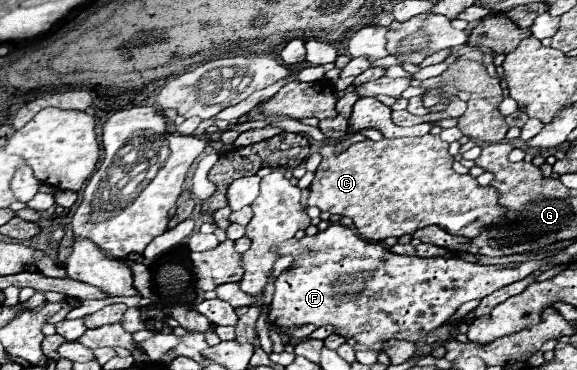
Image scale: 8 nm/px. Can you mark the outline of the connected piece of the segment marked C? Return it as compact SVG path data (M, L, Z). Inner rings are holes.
M425 134L425 136L419 136L419 138L383 138L381 142L373 142L373 140L365 138L365 140L355 142L353 146L349 146L343 154L333 154L333 144L325 144L325 146L321 148L323 162L319 164L319 168L317 168L317 172L315 172L315 178L313 178L311 186L309 186L309 200L307 200L307 204L309 204L309 206L317 206L321 212L339 214L339 216L349 216L349 218L353 220L357 232L359 232L363 238L373 240L373 242L381 242L381 240L385 240L385 238L389 238L389 236L399 238L399 236L403 236L403 234L413 234L415 230L425 228L425 226L429 226L429 224L435 224L435 226L447 230L449 234L459 234L459 236L465 236L465 238L477 238L481 232L491 230L491 226L499 226L499 222L507 222L507 220L505 220L507 208L499 204L499 196L501 196L499 190L495 190L493 186L479 186L477 180L475 180L471 174L465 174L465 176L457 174L452 168L453 156L447 152L447 148L449 148L449 144L443 142L443 140L441 140L439 136L435 136L435 134Z

